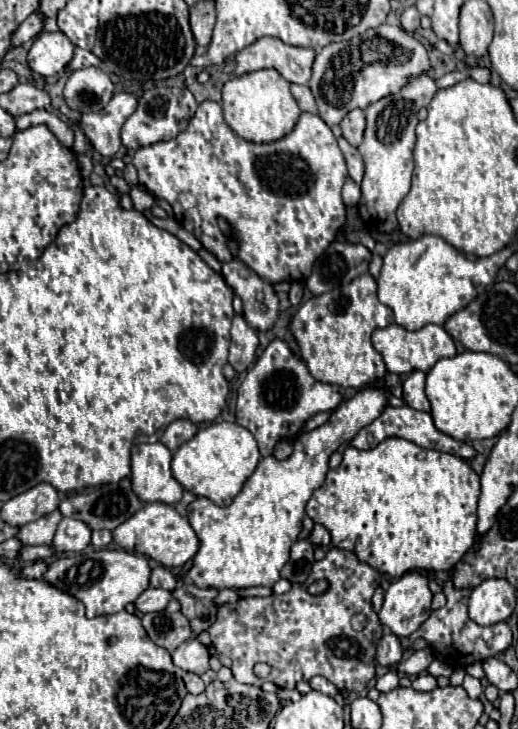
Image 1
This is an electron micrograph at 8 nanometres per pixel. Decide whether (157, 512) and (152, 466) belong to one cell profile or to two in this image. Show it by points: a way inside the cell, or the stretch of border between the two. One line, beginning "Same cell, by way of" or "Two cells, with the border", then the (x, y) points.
Two cells, with the border (144, 503), (164, 502), (165, 504), (174, 505)

